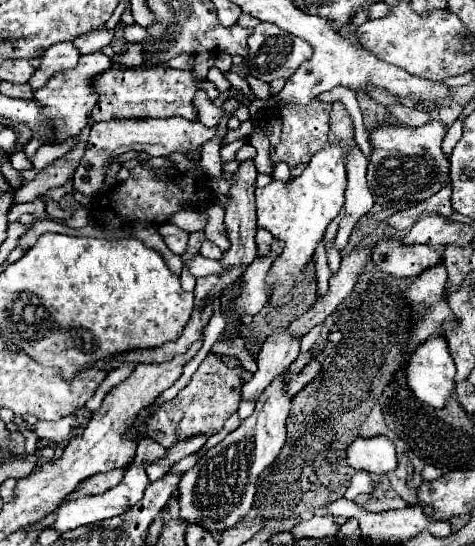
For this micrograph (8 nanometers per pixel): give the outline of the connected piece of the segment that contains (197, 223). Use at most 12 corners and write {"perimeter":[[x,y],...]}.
{"perimeter":[[182,210],[170,222],[186,232],[206,226],[206,214],[200,210]]}

